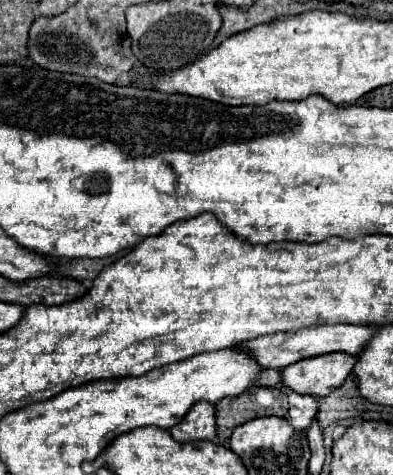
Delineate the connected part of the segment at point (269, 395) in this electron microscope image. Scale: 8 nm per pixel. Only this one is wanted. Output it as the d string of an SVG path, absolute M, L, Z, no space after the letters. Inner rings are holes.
M256 387L236 399L222 399L216 403L218 439L226 441L234 427L254 417L284 417L288 413L288 397L279 388Z

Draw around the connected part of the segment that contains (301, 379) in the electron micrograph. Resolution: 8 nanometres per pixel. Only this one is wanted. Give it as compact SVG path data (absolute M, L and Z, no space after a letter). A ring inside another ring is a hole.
M328 353L302 359L280 371L282 385L292 389L294 393L322 397L340 387L340 383L344 383L344 379L352 373L354 363L356 355L352 357L346 353Z

